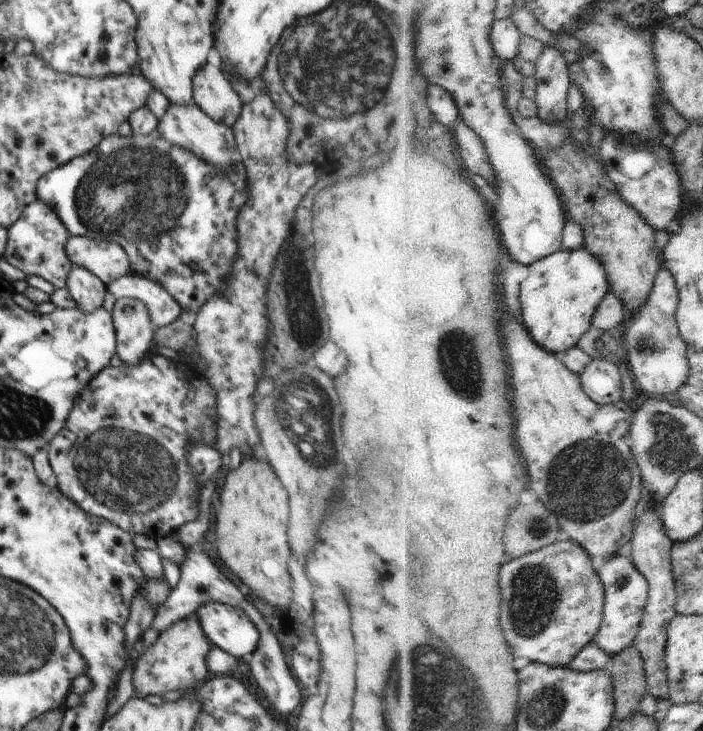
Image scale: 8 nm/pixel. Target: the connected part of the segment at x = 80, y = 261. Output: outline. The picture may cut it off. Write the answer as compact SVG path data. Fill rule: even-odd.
M70 235L65 250L73 265L86 268L106 286L129 274L133 268L128 254L118 243Z

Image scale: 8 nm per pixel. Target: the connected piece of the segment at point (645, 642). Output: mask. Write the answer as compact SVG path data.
M647 495L643 501L643 505L640 510L640 517L636 524L635 538L630 545L630 553L635 560L636 567L648 578L651 583L651 601L647 607L647 614L644 616L643 625L641 626L639 638L635 641L636 646L646 662L646 671L649 679L649 694L658 698L671 699L671 688L667 664L667 647L669 630L671 629L672 622L676 621L679 611L676 610L676 606L679 605L679 594L676 590L676 576L674 576L674 566L672 566L672 550L674 550L675 542L672 541L670 535L667 534L667 528L664 525L661 516L661 504L656 502L653 497Z

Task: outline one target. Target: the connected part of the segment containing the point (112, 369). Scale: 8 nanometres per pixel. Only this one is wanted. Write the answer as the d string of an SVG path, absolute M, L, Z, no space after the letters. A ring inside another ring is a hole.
M149 352L143 360L140 360L136 367L122 364L121 366L108 366L102 372L96 374L88 388L80 394L76 400L75 406L69 414L67 425L51 442L48 452L50 466L54 471L52 482L56 488L64 494L66 498L70 498L76 506L80 506L80 510L90 516L104 518L108 522L118 526L120 530L128 532L130 535L142 534L154 539L156 542L162 538L168 537L175 533L183 524L196 521L199 516L199 506L196 502L196 480L192 480L189 473L192 468L186 464L186 454L188 454L188 442L196 440L196 442L204 442L206 446L216 445L218 412L216 412L216 390L207 382L206 378L202 378L196 368L192 368L184 361L171 360L163 358L160 354Z

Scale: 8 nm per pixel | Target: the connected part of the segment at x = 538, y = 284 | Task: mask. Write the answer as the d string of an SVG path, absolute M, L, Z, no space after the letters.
M587 247L580 250L563 250L530 267L529 277L521 284L523 319L537 342L561 356L572 348L577 348L578 342L593 328L596 314L611 292L611 275L608 274L602 259L592 254Z

